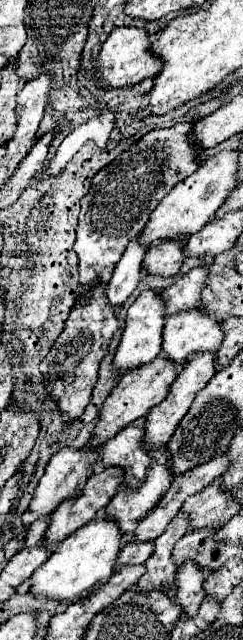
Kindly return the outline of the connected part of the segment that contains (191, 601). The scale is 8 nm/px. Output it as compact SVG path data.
M185 562L179 572L177 572L177 596L175 602L183 606L183 612L187 616L193 616L201 602L205 600L205 590L203 590L203 582L205 582L205 572L199 570L199 566L195 566L195 562Z

